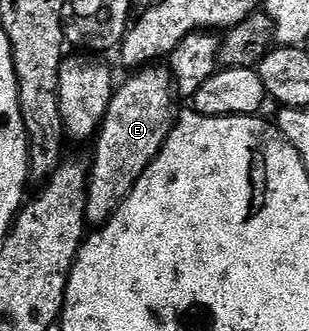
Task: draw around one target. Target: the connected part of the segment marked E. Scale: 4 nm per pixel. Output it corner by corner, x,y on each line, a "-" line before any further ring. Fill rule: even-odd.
150,65
132,72
125,84
113,92
109,108
95,136
97,152
93,155
89,172
89,192
85,206
85,221
90,228
100,229
127,201
131,189
155,161
163,149
175,122
173,99
175,88
168,66

